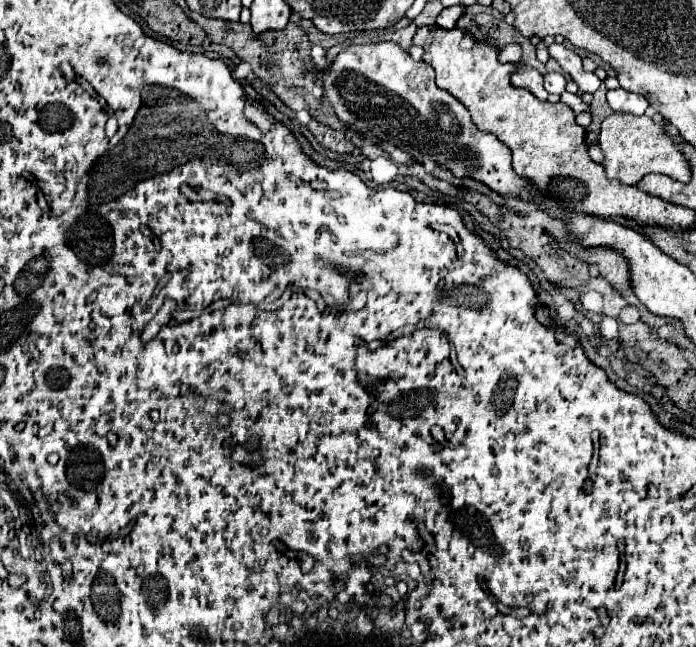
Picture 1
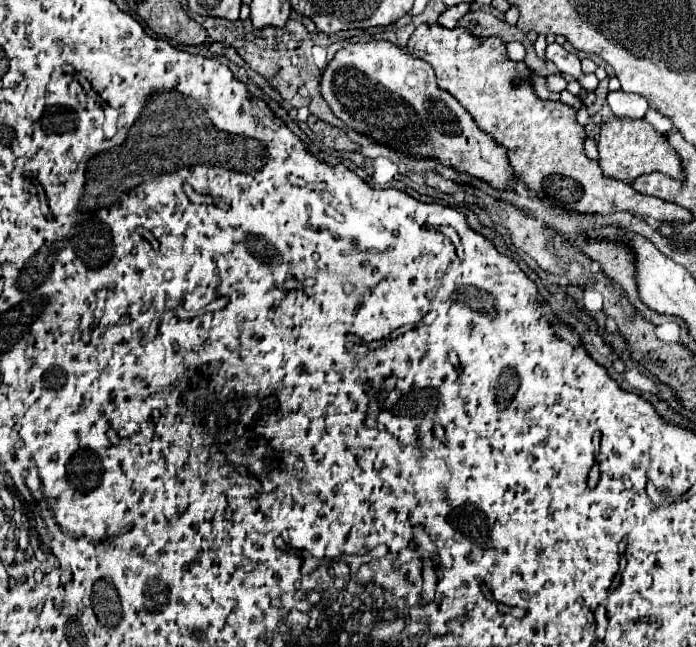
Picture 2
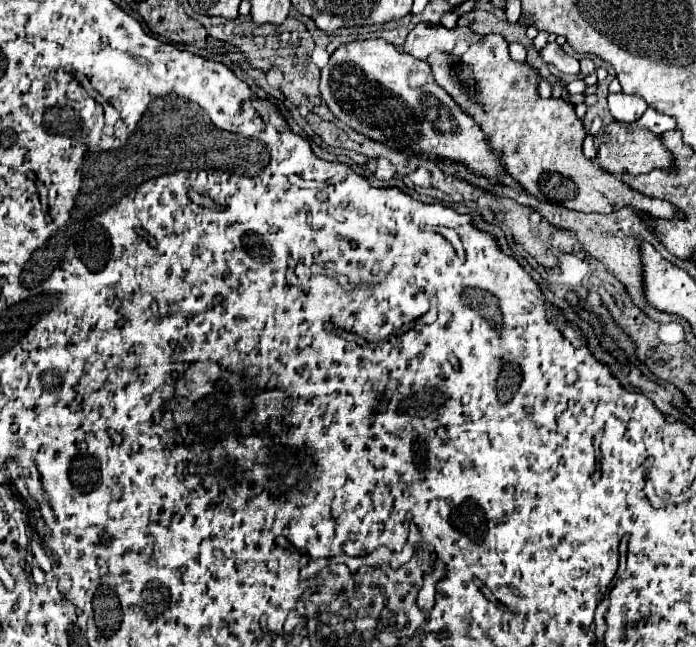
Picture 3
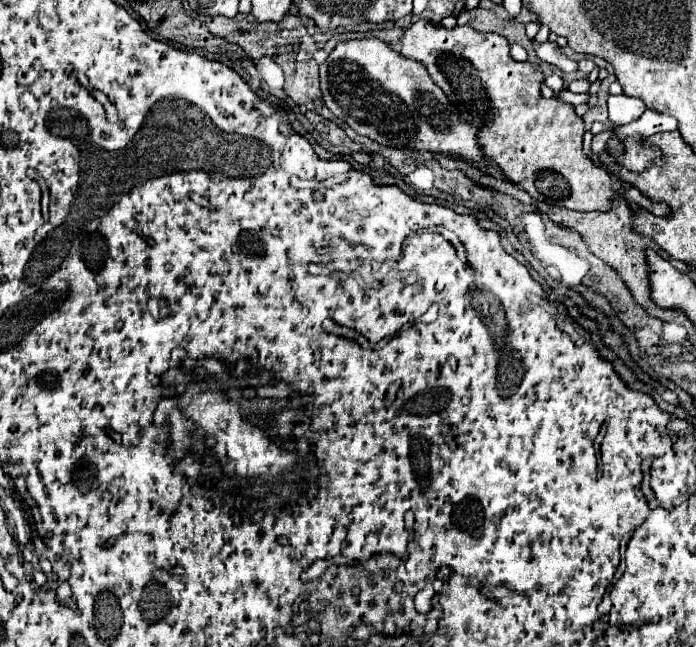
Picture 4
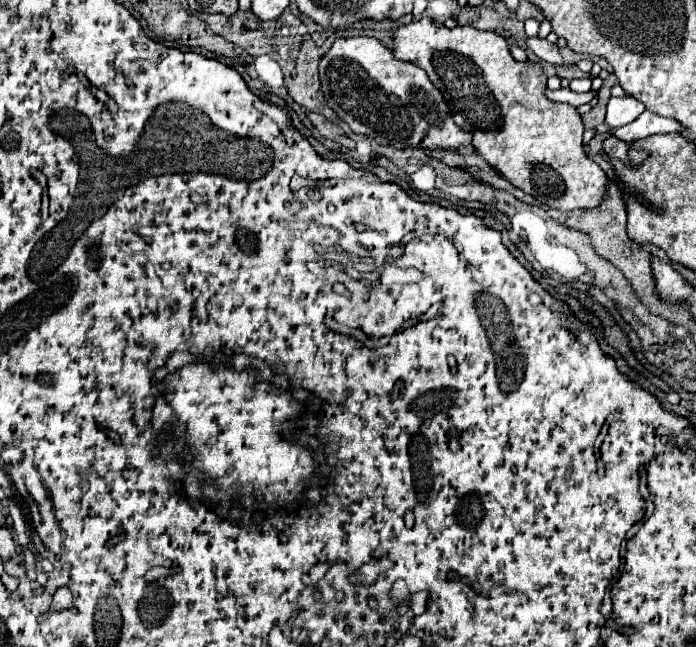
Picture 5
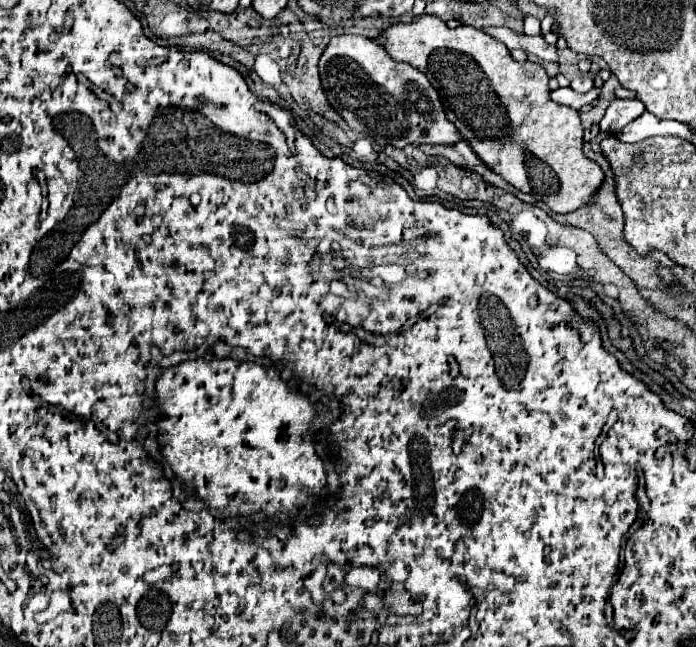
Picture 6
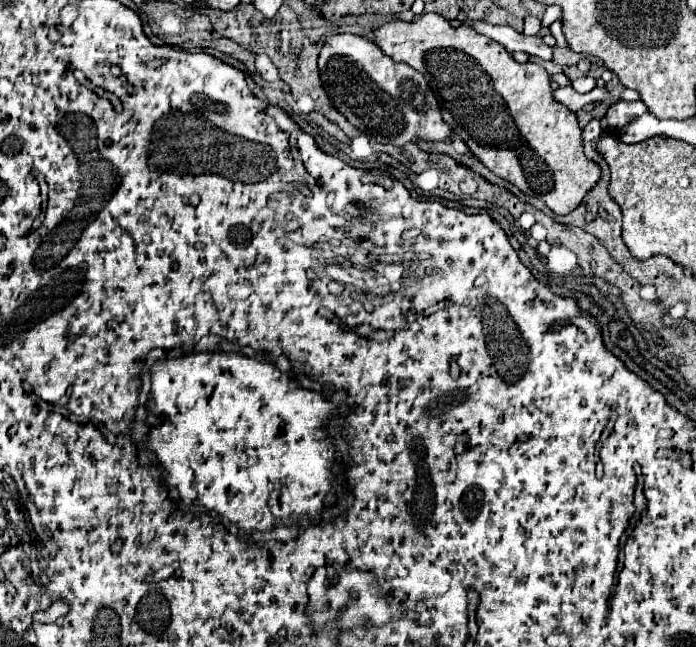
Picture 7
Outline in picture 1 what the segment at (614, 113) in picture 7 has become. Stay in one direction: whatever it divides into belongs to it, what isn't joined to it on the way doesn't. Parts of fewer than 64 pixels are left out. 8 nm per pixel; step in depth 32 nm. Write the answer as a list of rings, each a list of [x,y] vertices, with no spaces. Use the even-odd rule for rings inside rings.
[[[624,88],[608,90],[608,104],[616,112],[632,112],[632,114],[640,114],[640,116],[648,108],[648,100],[644,96],[634,94],[634,92],[628,92]]]

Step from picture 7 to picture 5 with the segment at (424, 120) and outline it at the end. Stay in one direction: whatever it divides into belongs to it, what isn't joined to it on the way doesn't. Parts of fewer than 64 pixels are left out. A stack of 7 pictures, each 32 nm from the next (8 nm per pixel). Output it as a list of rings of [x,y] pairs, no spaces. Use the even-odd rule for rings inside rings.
[[[340,38],[332,44],[330,52],[320,60],[320,84],[322,94],[326,98],[328,108],[334,110],[334,114],[344,120],[356,134],[368,136],[378,144],[388,144],[396,148],[428,148],[428,150],[458,150],[468,148],[470,152],[476,152],[472,144],[472,132],[460,128],[452,112],[448,110],[448,104],[442,96],[442,92],[430,82],[428,74],[408,60],[398,60],[388,46],[384,46],[376,38]]]

